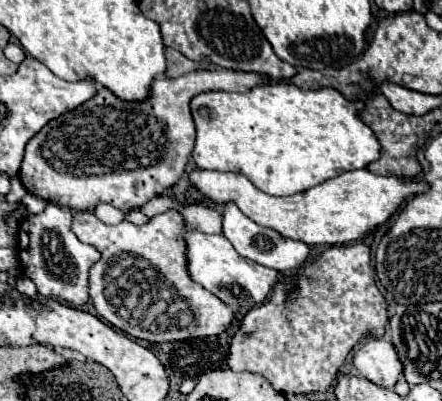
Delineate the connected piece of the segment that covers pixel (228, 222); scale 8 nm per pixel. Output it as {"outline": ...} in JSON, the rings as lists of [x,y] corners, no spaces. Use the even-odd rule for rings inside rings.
{"outline":[[[227,203],[223,207],[223,235],[231,241],[231,245],[235,247],[235,251],[249,259],[249,261],[255,261],[263,267],[269,267],[269,269],[277,269],[277,271],[295,271],[299,269],[305,259],[309,257],[311,253],[311,247],[301,243],[301,241],[291,241],[291,239],[285,239],[283,235],[279,235],[277,231],[269,229],[269,227],[261,227],[257,225],[255,221],[251,221],[249,217],[245,217],[237,205],[233,203]]]}

